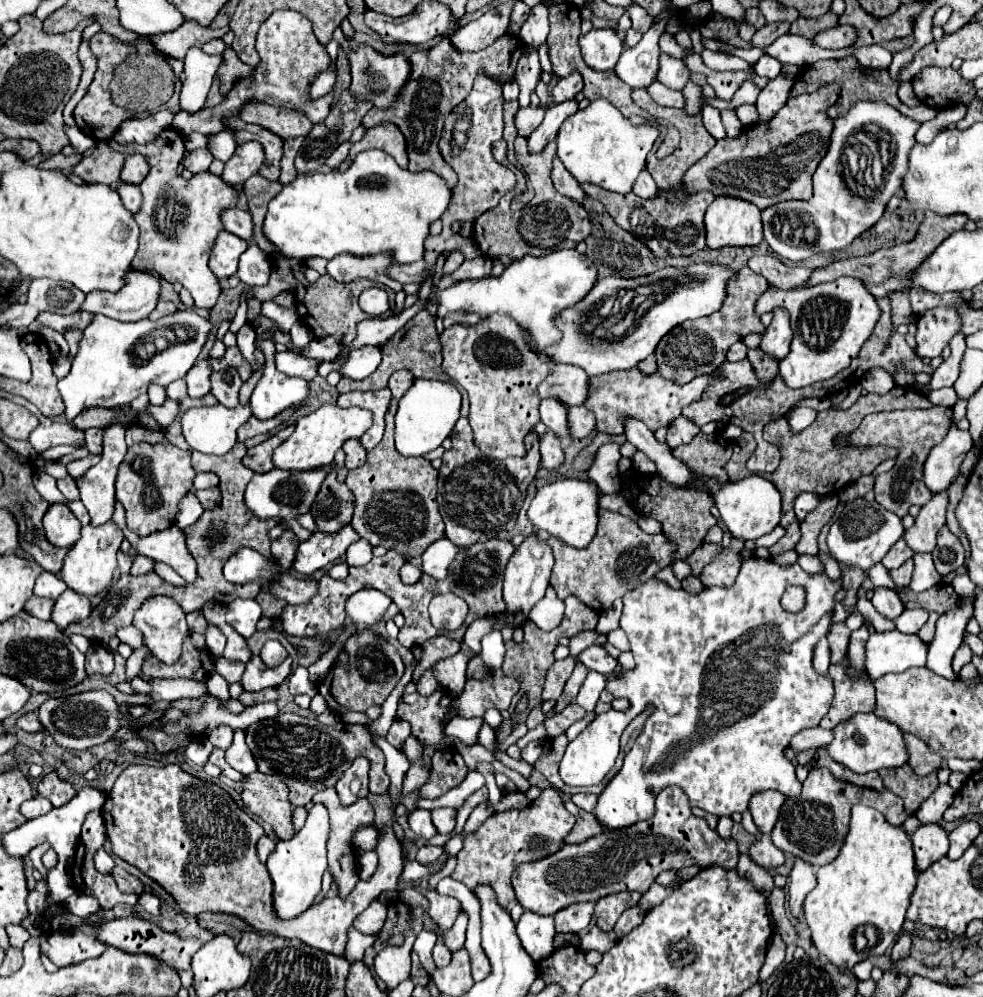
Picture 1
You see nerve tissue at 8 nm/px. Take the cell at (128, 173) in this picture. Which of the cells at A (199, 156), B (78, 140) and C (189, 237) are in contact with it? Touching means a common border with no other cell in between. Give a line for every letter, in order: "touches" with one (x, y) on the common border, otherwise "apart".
A: apart
B: apart
C: touches (147, 160)

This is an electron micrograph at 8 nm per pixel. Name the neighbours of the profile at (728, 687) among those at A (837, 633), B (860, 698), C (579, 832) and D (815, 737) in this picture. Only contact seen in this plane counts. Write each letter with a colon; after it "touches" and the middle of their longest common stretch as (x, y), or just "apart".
A: touches (829, 631)
B: touches (832, 698)
C: touches (600, 821)
D: touches (801, 731)

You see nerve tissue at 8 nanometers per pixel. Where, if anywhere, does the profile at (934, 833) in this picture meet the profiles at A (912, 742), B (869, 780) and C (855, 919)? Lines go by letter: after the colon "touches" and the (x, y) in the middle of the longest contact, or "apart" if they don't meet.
A: apart
B: apart
C: touches (914, 854)

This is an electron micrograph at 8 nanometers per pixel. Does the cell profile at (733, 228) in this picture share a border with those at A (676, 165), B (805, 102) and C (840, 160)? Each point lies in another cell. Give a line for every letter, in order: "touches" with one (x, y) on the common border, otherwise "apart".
A: touches (704, 222)
B: touches (742, 199)
C: touches (762, 225)

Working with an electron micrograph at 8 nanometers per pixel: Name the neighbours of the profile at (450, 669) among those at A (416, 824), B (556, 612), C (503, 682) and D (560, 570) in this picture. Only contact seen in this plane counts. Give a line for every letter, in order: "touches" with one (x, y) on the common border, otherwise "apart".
A: apart
B: apart
C: touches (463, 689)
D: apart

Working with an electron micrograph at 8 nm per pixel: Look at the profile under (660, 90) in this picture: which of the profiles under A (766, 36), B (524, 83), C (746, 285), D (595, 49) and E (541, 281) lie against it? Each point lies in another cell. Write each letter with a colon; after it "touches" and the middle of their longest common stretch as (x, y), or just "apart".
A: apart
B: apart
C: apart
D: apart
E: apart

